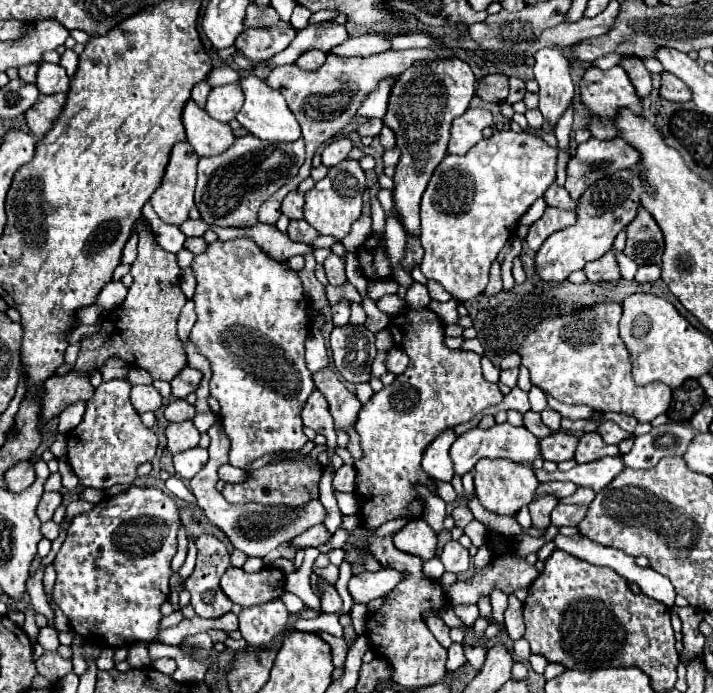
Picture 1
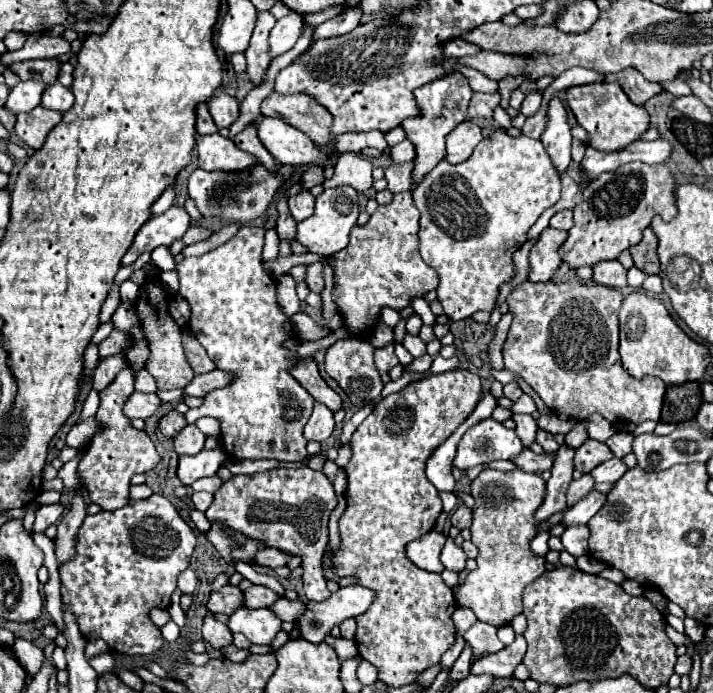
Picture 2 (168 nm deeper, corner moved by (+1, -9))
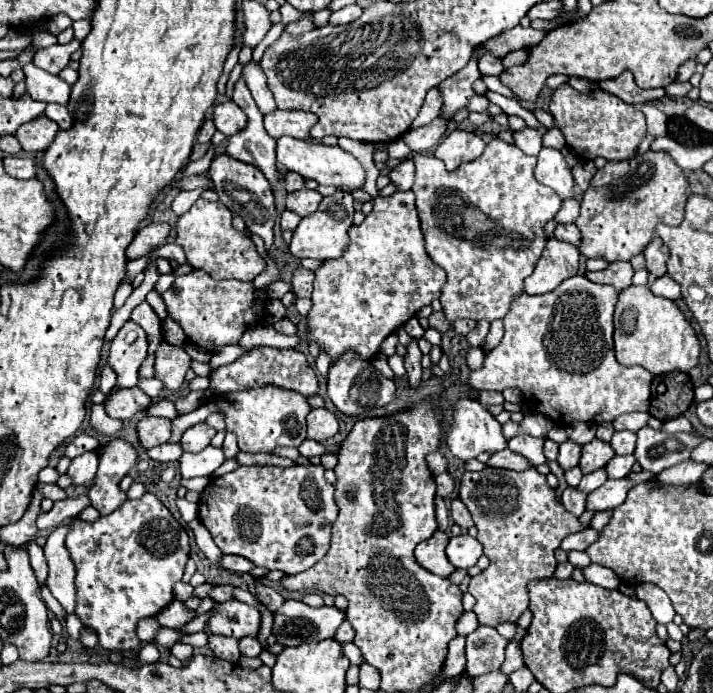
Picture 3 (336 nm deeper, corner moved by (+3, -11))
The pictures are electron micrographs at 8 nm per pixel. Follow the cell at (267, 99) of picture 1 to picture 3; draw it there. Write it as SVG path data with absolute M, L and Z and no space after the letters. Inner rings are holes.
M280 137L276 141L276 145L278 145L276 147L278 161L282 165L286 165L288 171L296 171L306 179L314 179L318 185L332 185L338 191L346 191L346 193L352 193L352 191L358 191L364 187L364 181L366 181L364 167L352 153L346 153L338 145L328 147L322 143L302 141L302 139L294 139L294 137Z

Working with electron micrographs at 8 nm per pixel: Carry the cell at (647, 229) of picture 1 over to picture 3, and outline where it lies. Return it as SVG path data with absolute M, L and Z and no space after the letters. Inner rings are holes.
M654 237L654 241L648 243L646 249L642 251L644 257L646 257L646 269L648 269L648 273L650 273L652 277L662 277L662 275L666 275L666 261L668 261L668 257L670 257L668 251L670 251L670 249L668 249L668 247L662 243L662 239L658 239L658 237Z

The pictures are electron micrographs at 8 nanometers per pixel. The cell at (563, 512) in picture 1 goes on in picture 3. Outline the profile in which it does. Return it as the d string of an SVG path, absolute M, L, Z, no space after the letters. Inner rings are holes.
M616 479L616 481L606 481L602 487L596 491L588 493L588 509L590 511L604 511L604 509L614 509L626 501L626 495L634 487L630 479Z

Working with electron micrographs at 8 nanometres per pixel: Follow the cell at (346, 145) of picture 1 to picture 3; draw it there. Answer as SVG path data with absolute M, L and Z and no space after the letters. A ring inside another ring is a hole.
M288 171L288 173L284 175L284 189L286 189L288 193L298 191L298 189L302 189L302 187L304 187L304 179L302 179L302 175L292 173L292 171Z

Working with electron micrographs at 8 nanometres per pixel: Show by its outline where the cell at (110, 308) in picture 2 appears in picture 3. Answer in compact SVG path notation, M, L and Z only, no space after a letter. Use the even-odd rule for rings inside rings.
M142 255L142 259L134 259L134 261L128 261L128 269L126 269L126 277L136 277L138 273L142 273L146 269L150 261L150 255Z

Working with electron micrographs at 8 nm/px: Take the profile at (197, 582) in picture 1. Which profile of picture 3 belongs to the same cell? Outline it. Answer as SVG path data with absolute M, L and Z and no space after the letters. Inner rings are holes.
M208 635L208 639L210 639L210 649L214 651L214 655L218 659L238 663L238 659L240 659L238 639L230 639L230 637L222 637L222 635Z

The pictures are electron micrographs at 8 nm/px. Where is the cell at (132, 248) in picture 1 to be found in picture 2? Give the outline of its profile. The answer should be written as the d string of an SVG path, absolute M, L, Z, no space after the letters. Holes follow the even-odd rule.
M174 203L168 211L148 219L142 225L142 229L134 237L134 243L130 245L128 253L122 257L122 265L124 267L132 265L140 257L140 253L152 251L158 245L174 243L176 239L180 239L186 233L188 227L190 227L190 215L186 213L184 205Z

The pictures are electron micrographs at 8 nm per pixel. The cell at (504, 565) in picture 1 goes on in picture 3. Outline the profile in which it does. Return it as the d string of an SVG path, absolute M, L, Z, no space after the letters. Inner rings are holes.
M484 467L478 473L466 471L460 481L460 499L472 513L474 525L478 529L478 541L484 545L484 555L488 557L490 565L476 577L470 579L468 591L476 599L474 613L480 625L496 627L500 623L514 623L524 609L528 609L528 583L536 579L554 577L556 571L556 557L554 551L560 547L562 539L578 533L590 525L582 525L580 519L564 509L558 501L556 491L548 485L546 475L540 475L536 469L526 471L508 471L508 469L490 469Z

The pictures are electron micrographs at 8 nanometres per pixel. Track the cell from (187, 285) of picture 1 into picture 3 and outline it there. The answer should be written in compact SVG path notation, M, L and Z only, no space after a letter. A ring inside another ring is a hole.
M170 317L164 321L164 341L170 345L178 345L178 347L182 347L186 341L182 327L178 323L174 323Z

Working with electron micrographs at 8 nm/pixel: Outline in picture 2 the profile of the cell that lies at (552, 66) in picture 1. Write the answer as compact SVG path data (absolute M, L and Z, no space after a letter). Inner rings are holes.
M552 97L546 109L546 129L540 137L542 145L546 147L552 163L562 173L568 169L570 163L570 125L568 125L568 113L566 105L560 97Z

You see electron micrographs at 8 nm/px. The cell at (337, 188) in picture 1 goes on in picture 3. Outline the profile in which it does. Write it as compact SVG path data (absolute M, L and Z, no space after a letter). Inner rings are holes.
M334 193L330 197L324 197L320 207L304 217L300 221L300 225L296 227L294 231L294 237L290 241L290 253L298 259L304 259L304 257L314 257L314 259L320 259L320 261L326 261L326 259L334 259L334 257L340 257L344 253L344 249L348 247L348 227L352 225L352 215L354 215L354 207L352 207L354 199L350 193Z

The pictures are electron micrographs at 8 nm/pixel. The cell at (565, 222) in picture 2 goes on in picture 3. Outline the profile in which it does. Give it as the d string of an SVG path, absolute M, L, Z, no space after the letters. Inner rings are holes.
M558 225L556 231L554 231L554 237L558 241L566 241L574 247L578 247L578 243L580 243L580 233L578 233L576 225Z

